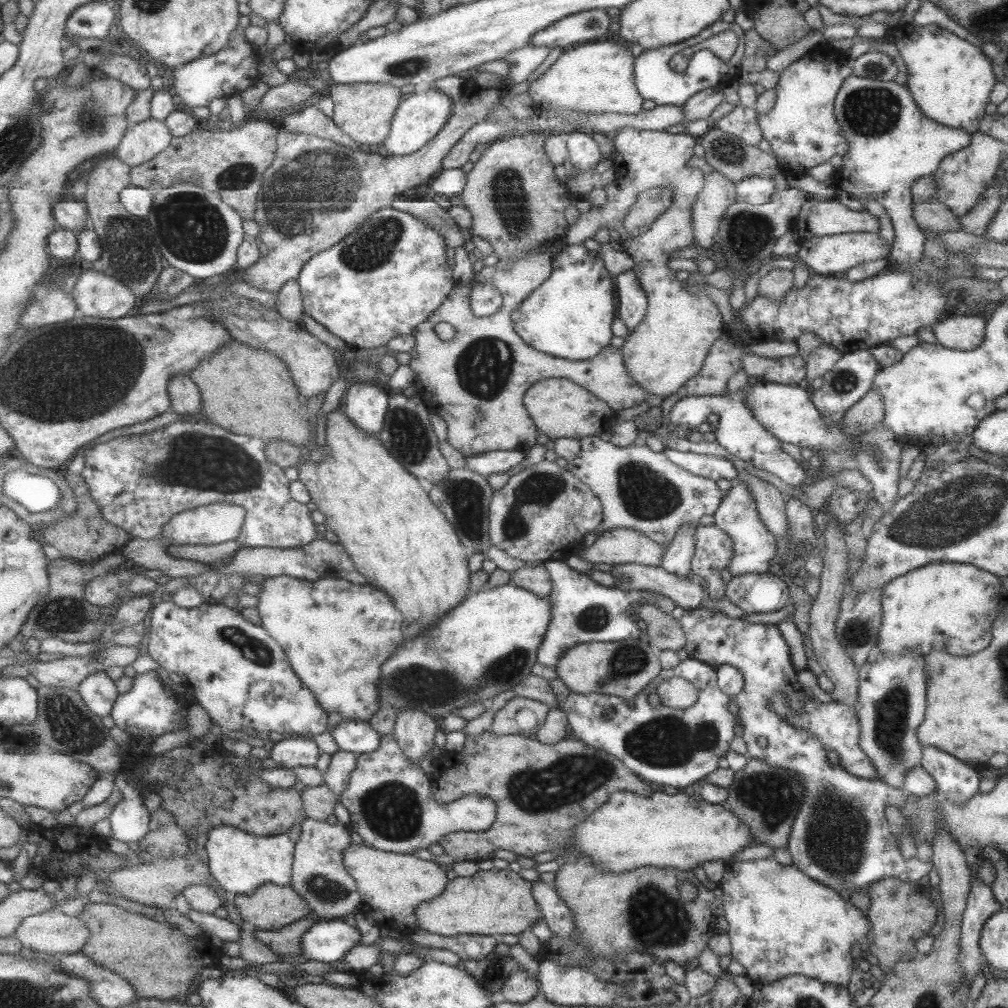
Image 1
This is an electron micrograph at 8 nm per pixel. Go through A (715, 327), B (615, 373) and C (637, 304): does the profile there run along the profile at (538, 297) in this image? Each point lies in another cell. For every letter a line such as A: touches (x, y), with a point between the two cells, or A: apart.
A: touches (573, 244)
B: touches (532, 346)
C: touches (615, 296)

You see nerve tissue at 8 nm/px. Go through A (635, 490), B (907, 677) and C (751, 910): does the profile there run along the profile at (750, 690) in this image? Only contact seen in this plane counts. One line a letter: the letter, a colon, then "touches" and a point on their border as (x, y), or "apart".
A: apart
B: touches (887, 784)
C: touches (813, 879)

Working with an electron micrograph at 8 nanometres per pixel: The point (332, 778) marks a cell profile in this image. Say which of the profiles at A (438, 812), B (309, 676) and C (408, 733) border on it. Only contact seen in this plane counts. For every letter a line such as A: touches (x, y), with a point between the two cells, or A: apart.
A: touches (351, 776)
B: apart
C: apart

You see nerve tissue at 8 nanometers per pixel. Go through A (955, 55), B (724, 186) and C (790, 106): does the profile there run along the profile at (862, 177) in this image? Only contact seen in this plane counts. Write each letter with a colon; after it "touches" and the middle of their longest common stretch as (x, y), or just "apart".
A: touches (929, 117)
B: apart
C: touches (834, 116)

